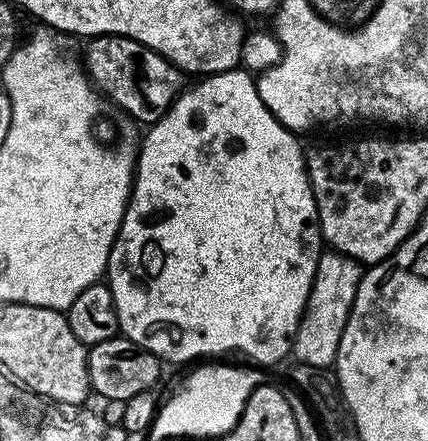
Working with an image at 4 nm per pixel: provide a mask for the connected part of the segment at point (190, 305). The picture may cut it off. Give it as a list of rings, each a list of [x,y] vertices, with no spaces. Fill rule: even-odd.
[[[237,67],[225,73],[205,76],[196,86],[185,88],[170,108],[138,145],[136,172],[132,183],[132,196],[124,213],[124,222],[116,236],[116,242],[108,256],[106,284],[114,295],[114,307],[118,315],[120,333],[152,352],[161,362],[192,361],[195,357],[208,359],[211,353],[228,353],[237,349],[248,357],[253,357],[261,366],[272,365],[289,356],[292,339],[295,337],[308,296],[314,283],[318,259],[322,252],[320,220],[316,214],[316,200],[312,194],[312,184],[308,178],[306,153],[298,142],[297,134],[287,129],[277,117],[262,103],[256,90],[256,77],[248,74],[244,67]]]

